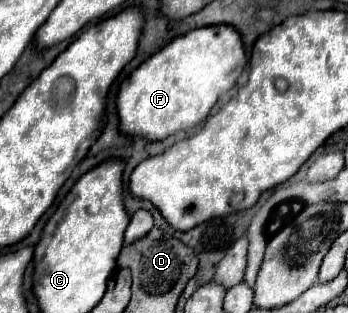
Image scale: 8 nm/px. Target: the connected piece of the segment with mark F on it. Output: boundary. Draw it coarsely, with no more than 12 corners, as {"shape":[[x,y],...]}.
{"shape":[[234,26],[194,28],[122,82],[120,130],[190,130],[248,58]]}

